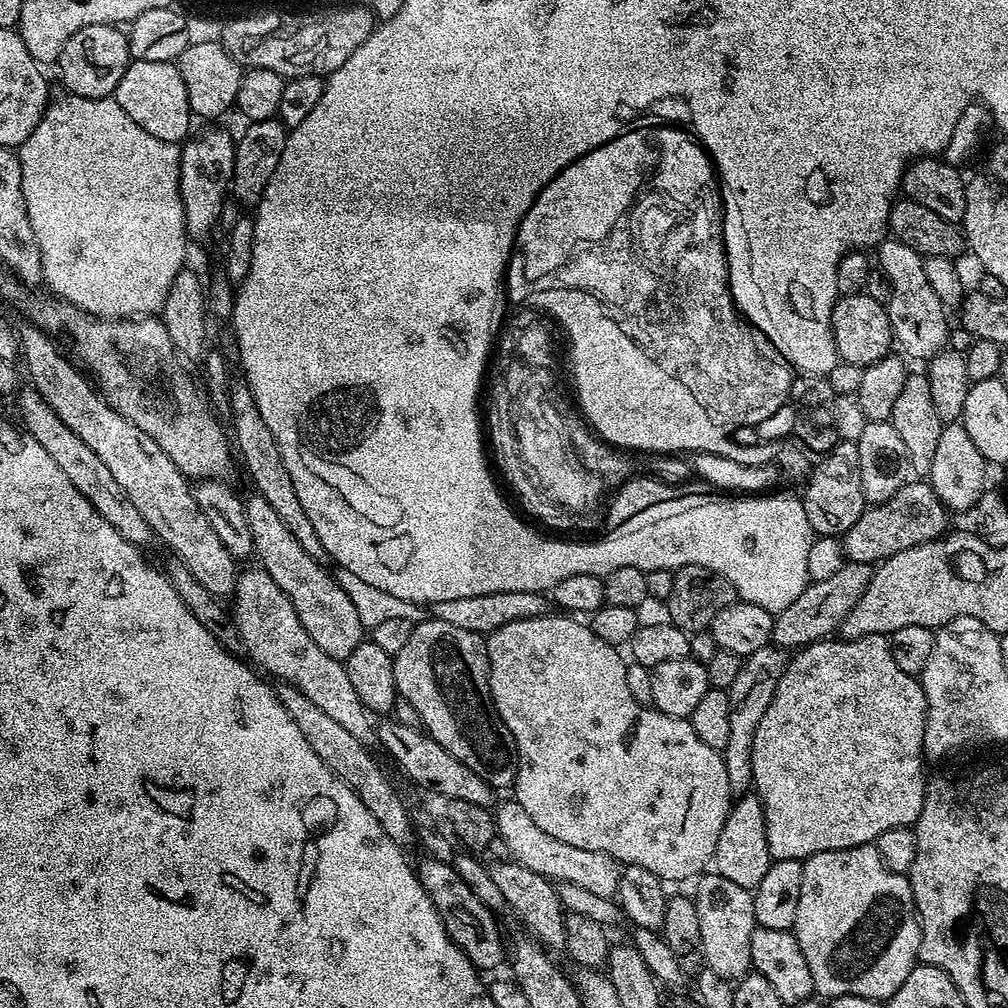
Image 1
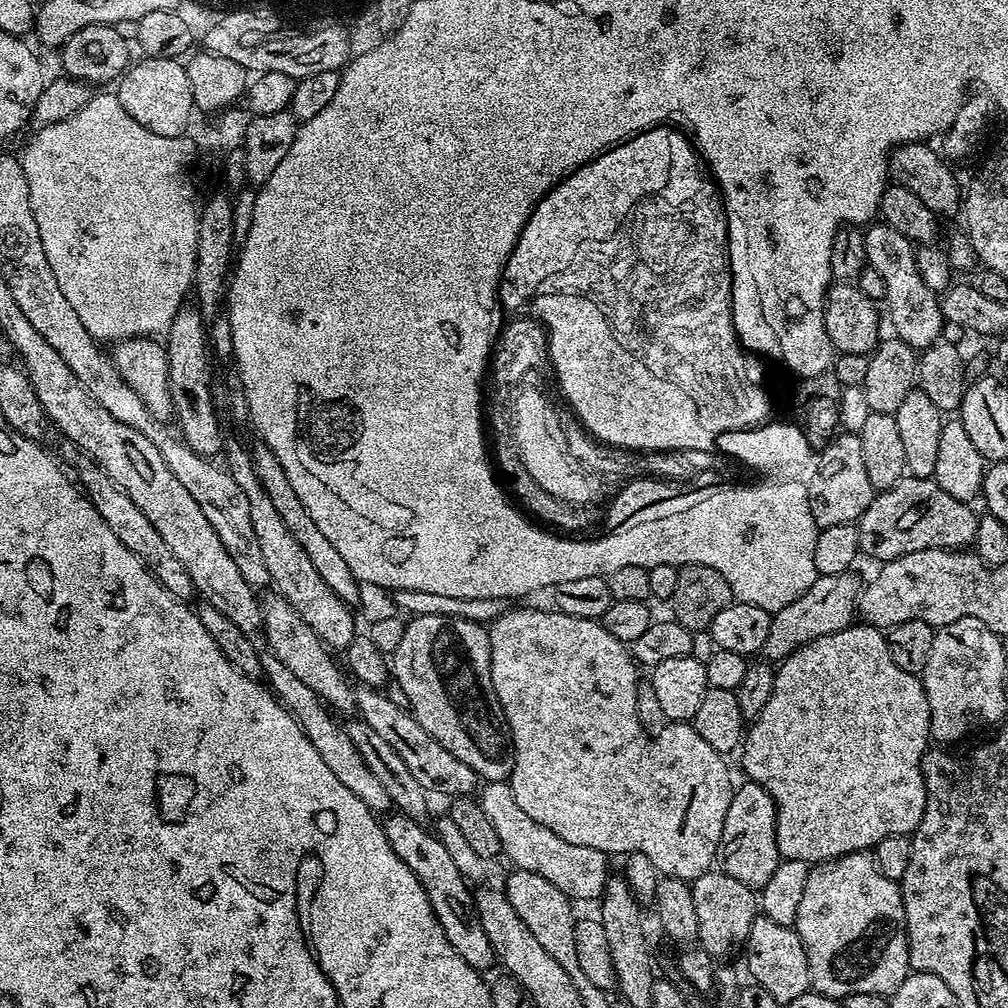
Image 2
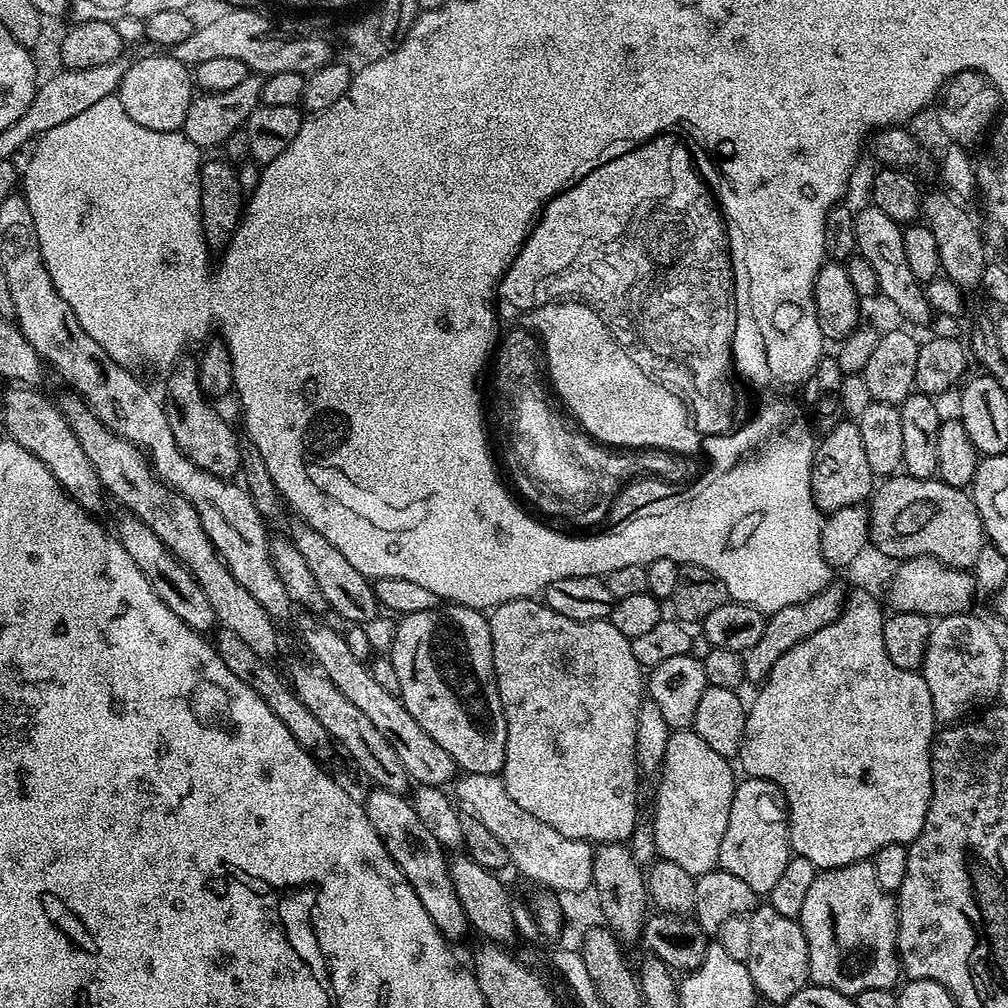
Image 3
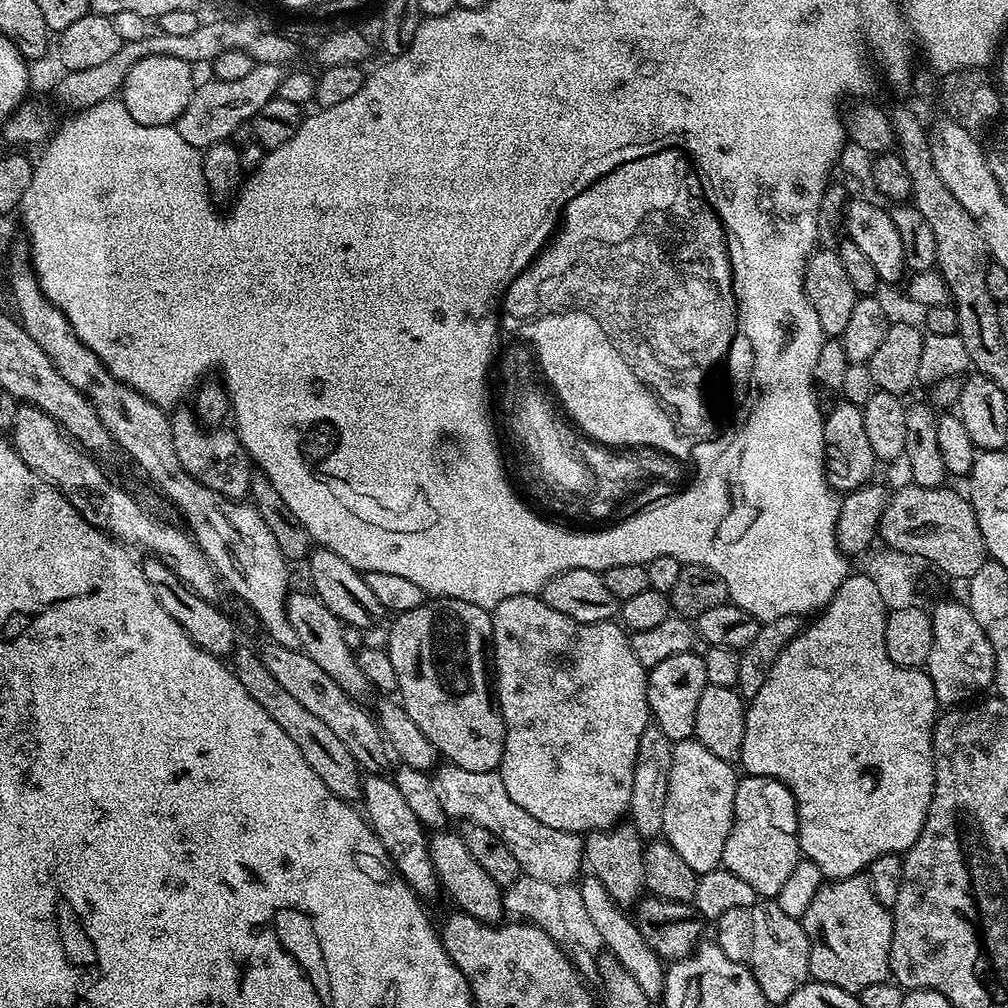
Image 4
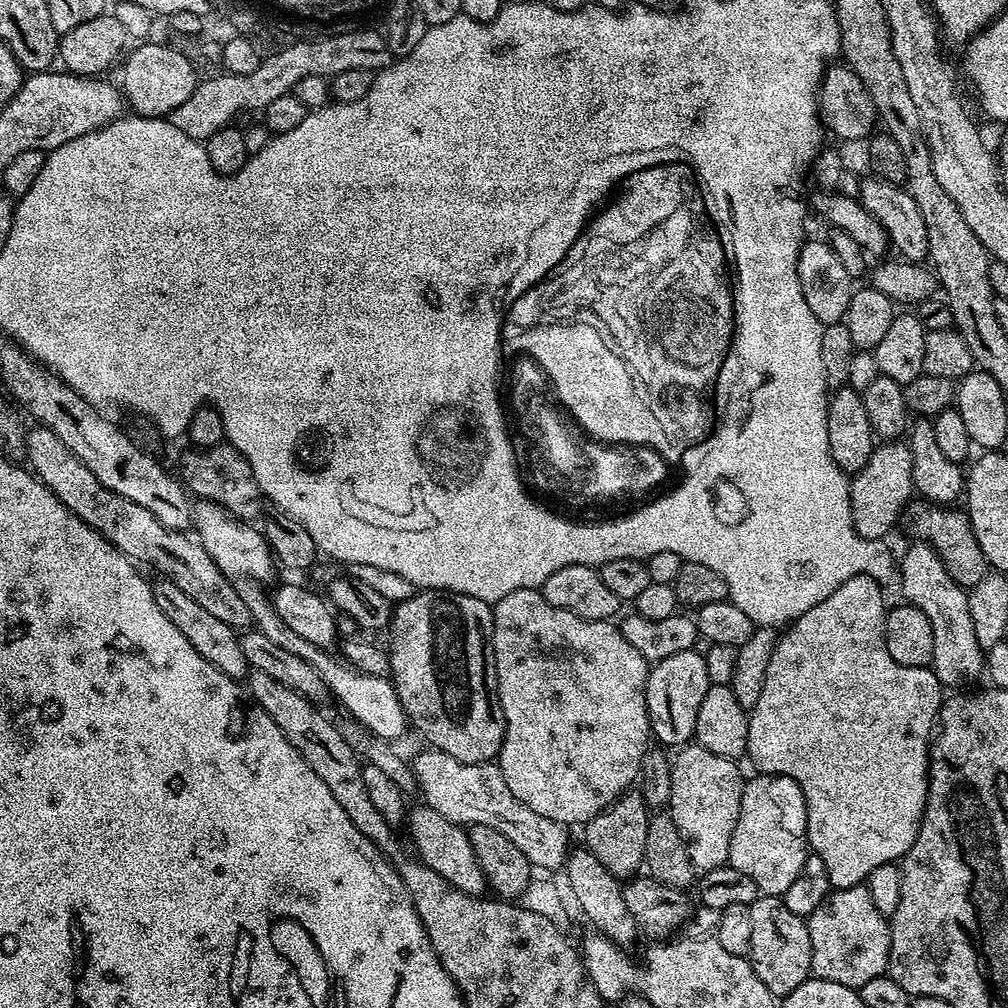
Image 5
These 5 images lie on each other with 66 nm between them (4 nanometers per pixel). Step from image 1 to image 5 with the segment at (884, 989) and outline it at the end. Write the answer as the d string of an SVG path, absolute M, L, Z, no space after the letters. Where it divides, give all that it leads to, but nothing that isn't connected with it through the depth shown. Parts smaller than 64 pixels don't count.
M864 884L829 891L828 897L806 918L812 947L812 976L859 989L870 978L888 971L888 951L892 941L889 917L878 914Z

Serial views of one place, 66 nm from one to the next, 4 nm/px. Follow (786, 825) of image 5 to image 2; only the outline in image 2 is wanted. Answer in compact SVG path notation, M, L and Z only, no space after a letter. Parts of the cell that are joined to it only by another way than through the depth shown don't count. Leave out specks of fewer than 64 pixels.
M744 782L730 798L730 810L726 810L726 822L722 822L722 838L718 853L719 871L742 882L742 886L759 890L770 882L774 870L781 862L776 837L776 803L760 784Z

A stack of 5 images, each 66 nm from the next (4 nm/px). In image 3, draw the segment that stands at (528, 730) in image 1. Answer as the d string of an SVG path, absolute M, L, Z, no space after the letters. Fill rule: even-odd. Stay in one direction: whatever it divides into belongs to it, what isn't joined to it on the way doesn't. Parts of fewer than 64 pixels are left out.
M517 598L507 600L491 609L488 616L490 638L492 639L492 673L496 676L496 689L502 702L502 710L506 718L506 758L502 779L506 786L506 794L526 810L526 814L534 814L538 822L546 822L546 826L554 826L558 834L566 834L566 838L587 840L593 845L619 844L627 841L638 827L636 821L636 727L638 726L638 708L646 699L646 676L642 671L638 658L634 658L631 639L624 637L609 619L578 622L574 618L566 618L566 614L558 614L550 610L548 605L536 598ZM676 730L668 740L664 767L659 773L660 785L656 788L656 850L663 859L682 866L691 876L701 876L719 865L722 850L722 834L726 834L726 822L730 822L730 802L738 776L732 773L729 757L710 750L694 730Z

